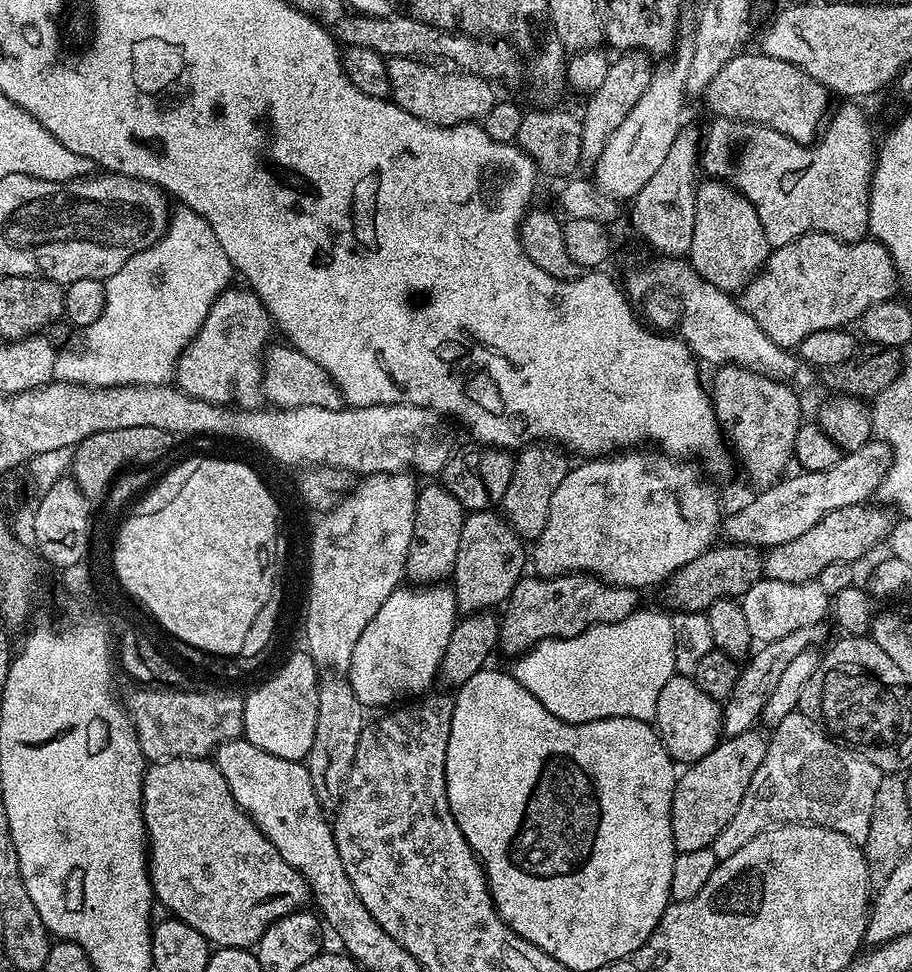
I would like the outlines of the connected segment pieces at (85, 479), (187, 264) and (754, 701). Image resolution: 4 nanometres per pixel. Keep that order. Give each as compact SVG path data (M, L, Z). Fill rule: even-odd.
M126 426L122 430L102 430L98 434L90 434L81 444L75 445L70 475L86 499L103 501L112 481L121 472L133 466L155 465L155 460L162 459L171 450L172 440L173 433L158 430L158 426Z
M180 206L177 209L177 212L175 209L171 213L168 221L168 231L164 233L160 243L134 254L131 260L128 261L128 266L124 271L117 274L113 279L104 281L102 318L98 318L98 322L94 322L89 328L83 329L84 352L61 351L57 355L53 368L53 374L57 381L89 388L119 388L121 384L168 384L173 379L176 363L182 354L182 350L198 335L202 322L206 322L206 314L210 310L210 306L214 306L214 302L223 294L224 289L233 283L232 276L234 277L234 269L230 258L226 258L226 250L222 250L214 230L210 230L210 222L206 222L204 216L198 215L198 213L189 208Z
M818 623L814 626L806 626L802 630L794 630L794 634L786 634L786 638L778 638L769 644L760 644L747 657L746 663L740 669L738 682L734 682L734 690L722 704L724 713L722 732L725 737L751 732L757 727L770 690L774 690L775 684L782 679L782 670L786 670L786 666L790 666L790 662L794 662L794 658L798 658L798 654L820 646L816 644L822 643L828 636L824 627L823 623Z

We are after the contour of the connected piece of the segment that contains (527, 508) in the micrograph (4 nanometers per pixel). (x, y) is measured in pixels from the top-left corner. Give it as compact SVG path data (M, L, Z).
M536 442L519 449L515 457L514 478L510 478L502 512L508 523L525 541L535 541L536 537L542 534L542 530L546 530L546 518L550 518L550 498L554 498L554 490L558 490L558 485L562 478L566 478L570 467L567 458L569 459L559 447L548 442Z

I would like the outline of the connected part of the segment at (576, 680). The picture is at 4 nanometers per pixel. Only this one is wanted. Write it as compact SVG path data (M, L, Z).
M638 610L622 622L599 624L593 628L587 628L585 632L574 638L540 640L533 648L529 648L519 658L511 661L510 671L512 676L518 682L522 682L522 686L526 686L526 690L530 690L530 694L534 694L534 698L538 698L538 702L542 702L542 706L546 706L546 710L550 710L550 714L554 714L554 718L562 718L562 722L581 724L582 722L594 722L606 718L638 718L649 722L655 721L656 711L658 710L658 694L662 694L662 686L666 686L666 682L670 682L670 678L677 675L674 666L674 626L672 625L672 616L669 613L644 611Z

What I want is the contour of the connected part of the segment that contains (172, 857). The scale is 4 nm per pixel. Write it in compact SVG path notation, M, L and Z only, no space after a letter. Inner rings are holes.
M174 756L167 760L157 760L147 765L144 774L144 785L142 786L142 814L144 815L144 831L148 833L148 873L152 876L152 895L157 901L160 900L169 908L171 915L175 919L186 922L198 930L209 942L209 945L216 948L246 948L251 949L262 938L262 934L278 918L282 918L291 912L301 911L305 907L304 903L309 903L310 893L308 883L278 850L264 836L262 830L249 818L248 813L241 810L234 802L230 794L230 786L226 786L226 778L216 768L211 759L199 756Z

